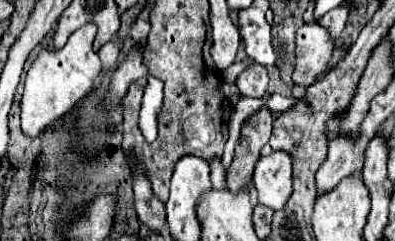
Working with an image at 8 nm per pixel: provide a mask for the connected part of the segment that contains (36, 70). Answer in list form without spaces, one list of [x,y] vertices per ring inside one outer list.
[[[96,23],[80,27],[62,49],[42,49],[28,69],[24,95],[22,95],[22,131],[30,137],[38,137],[44,127],[68,113],[80,99],[94,89],[94,79],[102,71],[102,61],[92,43],[96,37]]]

